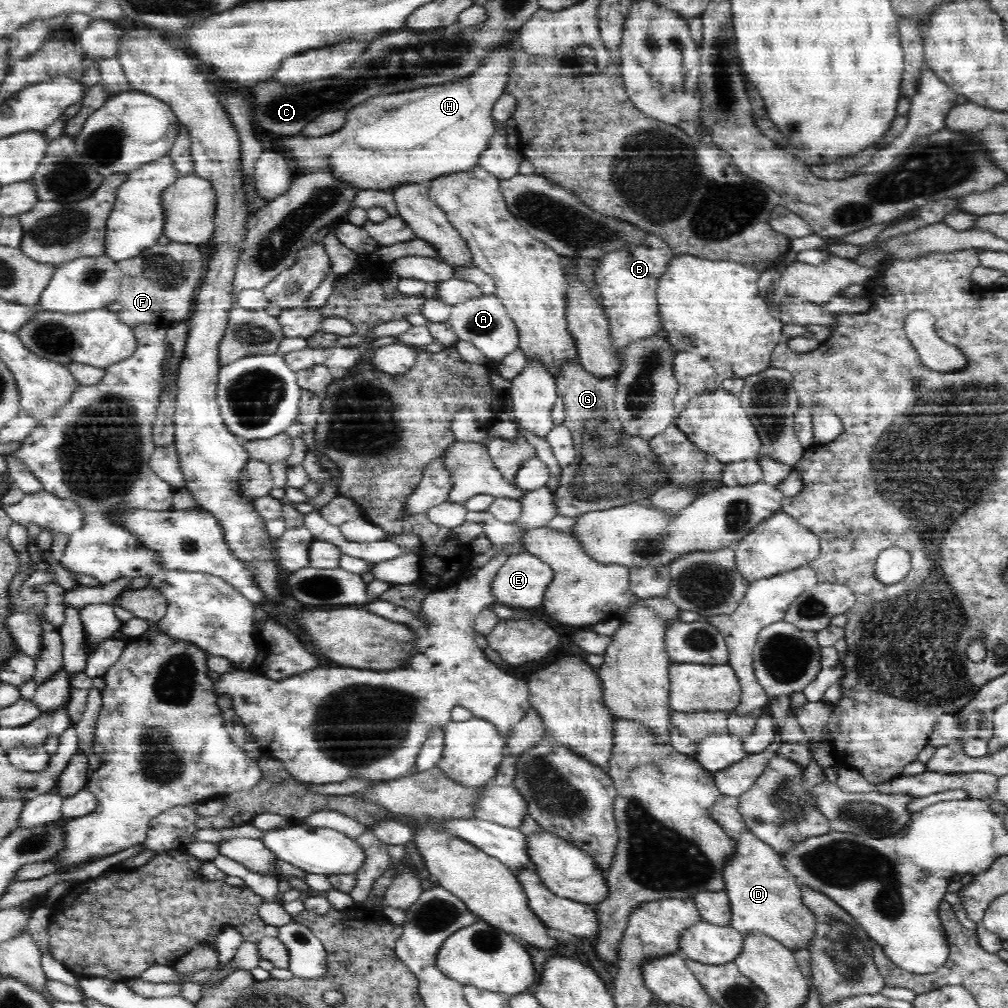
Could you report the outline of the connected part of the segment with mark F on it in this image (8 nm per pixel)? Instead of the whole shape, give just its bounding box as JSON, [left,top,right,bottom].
[107,241,205,328]

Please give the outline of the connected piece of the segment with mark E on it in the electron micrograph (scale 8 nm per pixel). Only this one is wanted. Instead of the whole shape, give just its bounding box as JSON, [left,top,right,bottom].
[491,550,554,608]

